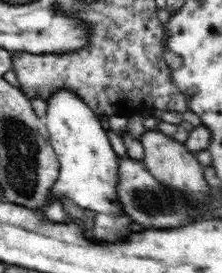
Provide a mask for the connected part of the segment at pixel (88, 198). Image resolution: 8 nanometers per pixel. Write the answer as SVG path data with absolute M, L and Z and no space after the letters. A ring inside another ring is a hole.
M61 88L50 94L43 121L49 130L49 140L60 164L57 183L51 190L53 200L51 206L43 210L43 217L51 222L79 225L87 238L99 240L99 244L116 243L121 238L127 238L127 228L132 220L123 213L117 201L120 156L113 151L99 116L71 89ZM95 214L97 218L93 218Z

